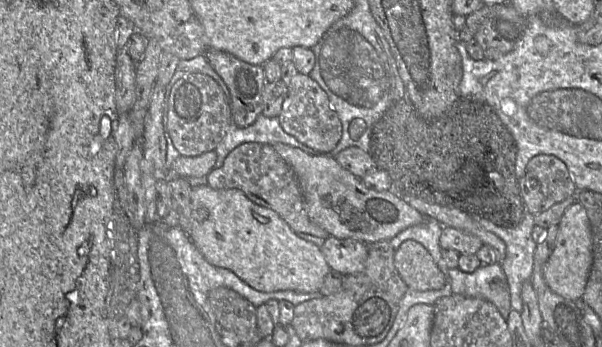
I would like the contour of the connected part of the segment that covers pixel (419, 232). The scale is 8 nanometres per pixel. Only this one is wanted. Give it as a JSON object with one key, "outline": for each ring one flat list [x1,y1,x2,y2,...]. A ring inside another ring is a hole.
{"outline":[[425,218,422,223,410,226,398,233,389,243,394,250,406,240,414,240,420,243,430,253,438,267,445,273,447,267,441,258,439,245,441,229,442,225,439,221,433,218]]}

